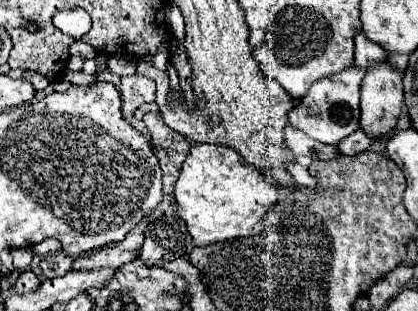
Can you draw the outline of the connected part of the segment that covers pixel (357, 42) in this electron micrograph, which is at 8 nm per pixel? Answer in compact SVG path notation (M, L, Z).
M356 32L354 36L354 64L356 66L362 66L362 68L368 68L370 64L374 62L382 62L386 60L386 52L384 48L380 48L378 44L372 44L368 42L368 38L364 36L364 32Z

